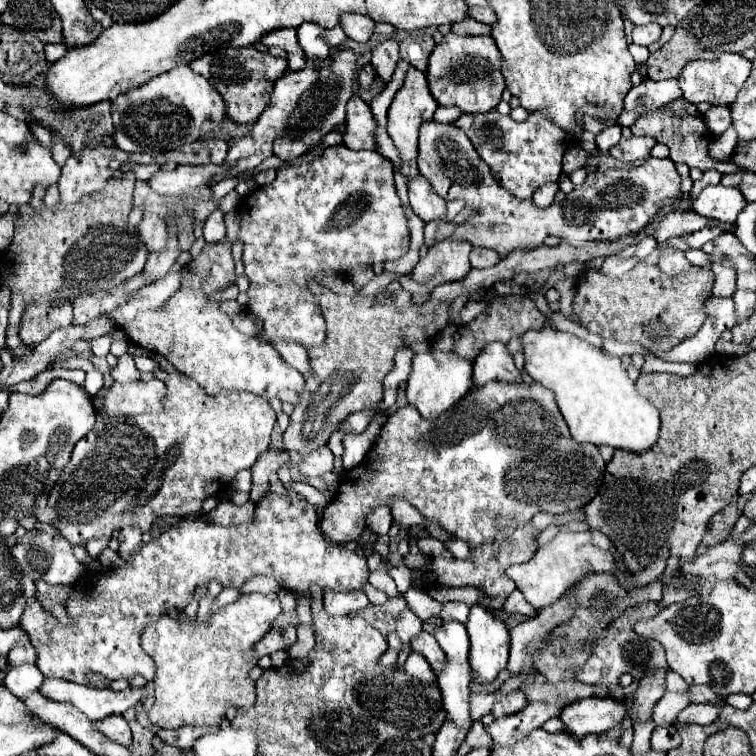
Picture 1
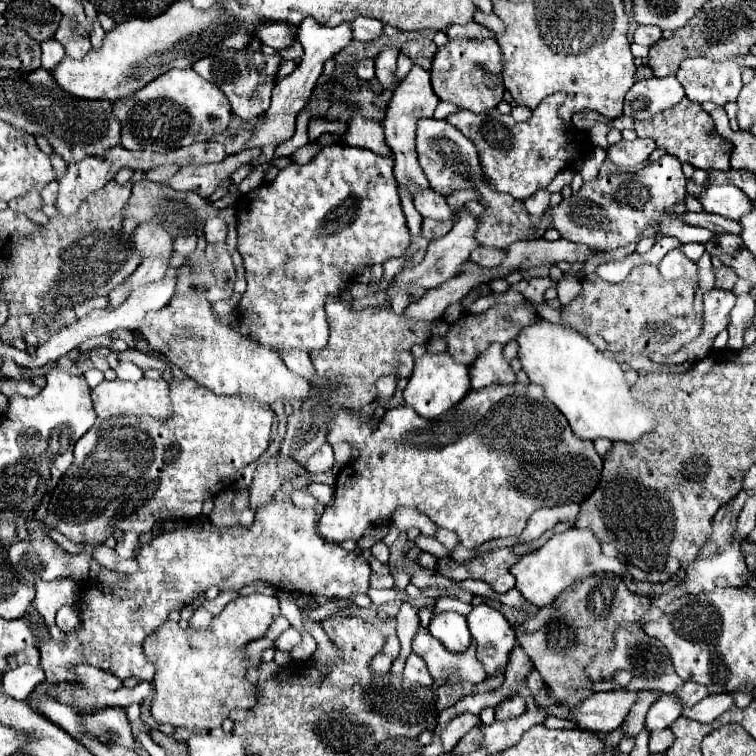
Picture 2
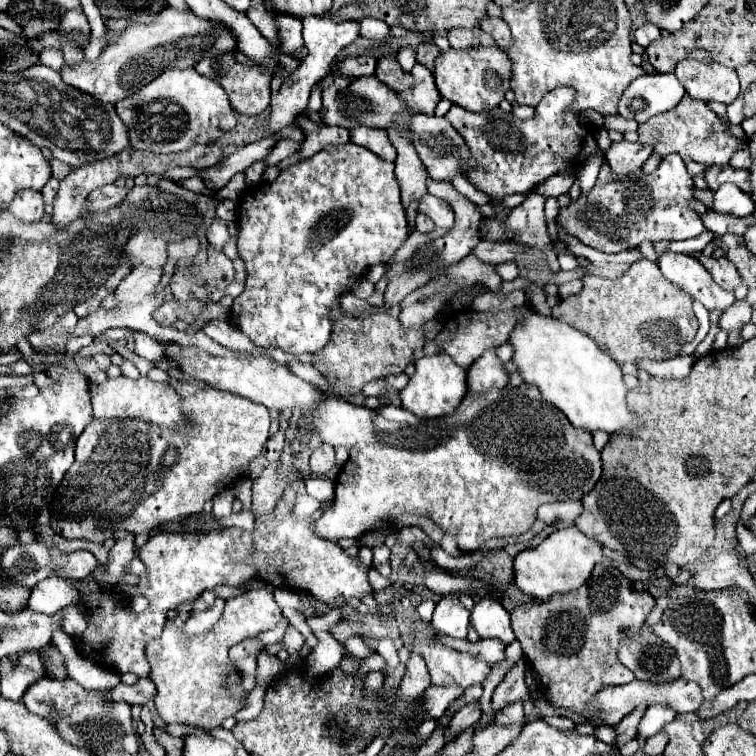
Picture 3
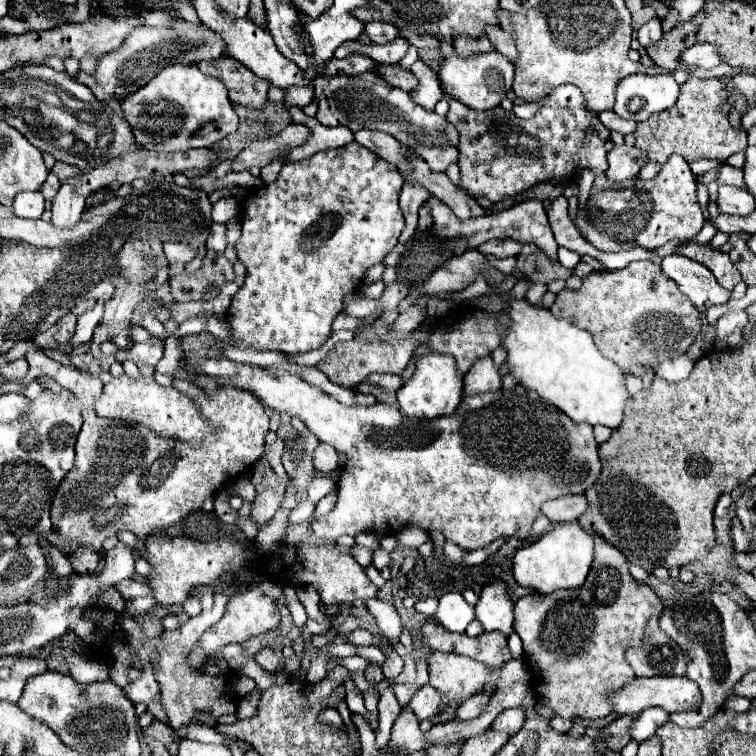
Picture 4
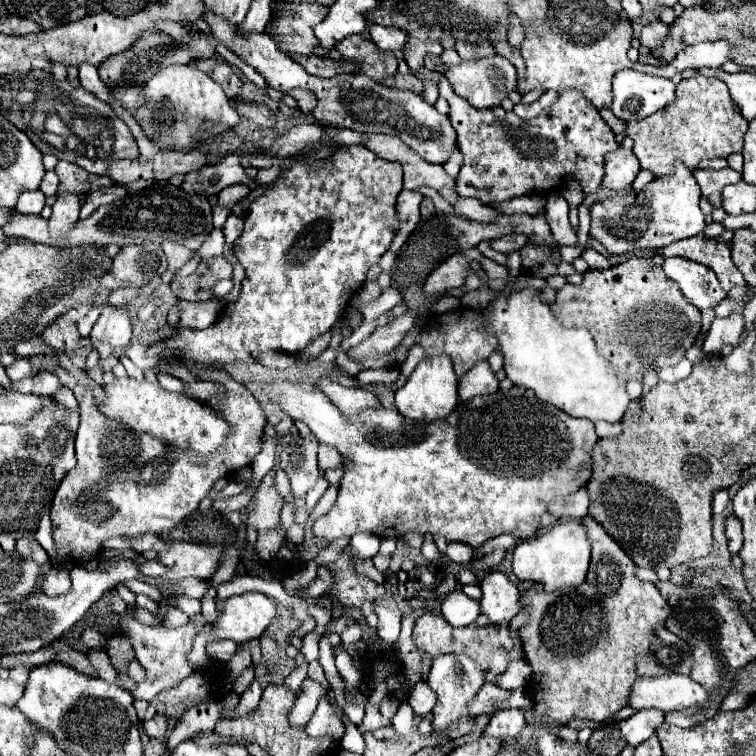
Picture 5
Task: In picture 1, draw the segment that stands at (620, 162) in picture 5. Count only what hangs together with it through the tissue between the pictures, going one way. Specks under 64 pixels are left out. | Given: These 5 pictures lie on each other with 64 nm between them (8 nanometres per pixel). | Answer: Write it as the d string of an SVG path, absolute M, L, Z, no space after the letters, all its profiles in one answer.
M632 136L632 138L622 138L614 148L610 148L610 156L624 162L624 164L632 164L632 162L640 162L646 160L650 156L650 150L656 146L654 138L640 138L640 136Z

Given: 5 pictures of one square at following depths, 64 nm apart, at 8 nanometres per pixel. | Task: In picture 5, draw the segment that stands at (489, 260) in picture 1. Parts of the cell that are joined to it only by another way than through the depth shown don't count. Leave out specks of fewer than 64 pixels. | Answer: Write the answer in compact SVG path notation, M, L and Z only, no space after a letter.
M506 234L506 236L500 236L500 238L492 240L492 248L508 254L508 252L520 250L526 242L528 242L528 236L524 236L524 234Z

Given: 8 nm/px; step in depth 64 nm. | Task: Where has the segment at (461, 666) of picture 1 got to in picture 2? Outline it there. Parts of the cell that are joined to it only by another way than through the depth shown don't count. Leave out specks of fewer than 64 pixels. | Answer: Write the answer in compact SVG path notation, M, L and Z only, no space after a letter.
M440 612L432 618L428 630L434 638L438 638L448 650L464 652L470 646L470 630L466 624L466 616L458 612Z

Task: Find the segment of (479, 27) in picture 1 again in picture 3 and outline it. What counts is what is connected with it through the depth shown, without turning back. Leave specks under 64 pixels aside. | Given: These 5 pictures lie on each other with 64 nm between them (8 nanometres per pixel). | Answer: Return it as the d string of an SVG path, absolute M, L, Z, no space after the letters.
M456 28L448 32L448 40L450 46L456 50L468 50L468 48L476 48L476 46L492 46L494 40L490 36L486 36L486 32L482 32L482 28Z

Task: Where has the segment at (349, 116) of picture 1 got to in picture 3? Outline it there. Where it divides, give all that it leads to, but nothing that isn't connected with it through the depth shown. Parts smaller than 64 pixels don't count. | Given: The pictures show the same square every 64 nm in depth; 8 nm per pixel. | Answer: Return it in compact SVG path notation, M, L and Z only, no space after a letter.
M358 126L350 132L350 142L366 146L368 150L372 150L374 154L378 154L380 158L394 162L396 160L396 150L386 134L386 130L378 130L378 128L368 128L368 126Z

